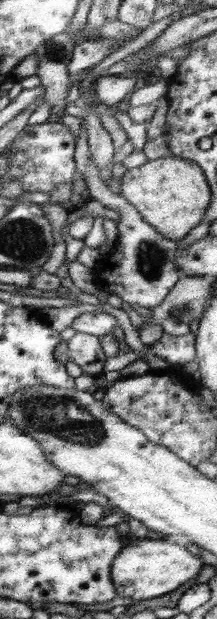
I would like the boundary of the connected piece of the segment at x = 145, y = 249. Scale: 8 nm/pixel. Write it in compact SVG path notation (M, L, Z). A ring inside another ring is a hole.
M84 121L81 122L79 133L80 136L75 141L75 166L84 178L90 200L104 204L106 208L122 217L117 222L117 243L94 266L98 273L94 273L93 282L98 284L102 292L116 294L128 304L156 308L182 277L182 272L177 269L175 263L179 255L180 242L163 237L158 230L154 230L146 223L140 212L132 206L133 204L130 204L121 194L108 189L108 184L100 179L99 169L90 164L90 146L87 142Z

